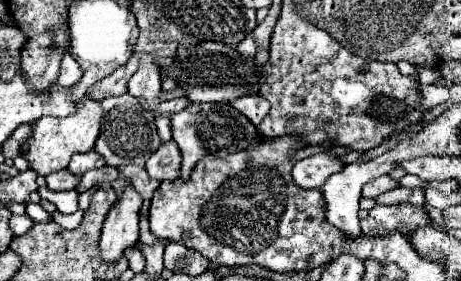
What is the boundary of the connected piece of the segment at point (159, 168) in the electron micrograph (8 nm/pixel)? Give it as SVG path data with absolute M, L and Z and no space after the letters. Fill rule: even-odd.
M173 141L161 145L147 161L147 173L157 181L175 181L179 177L181 155Z

